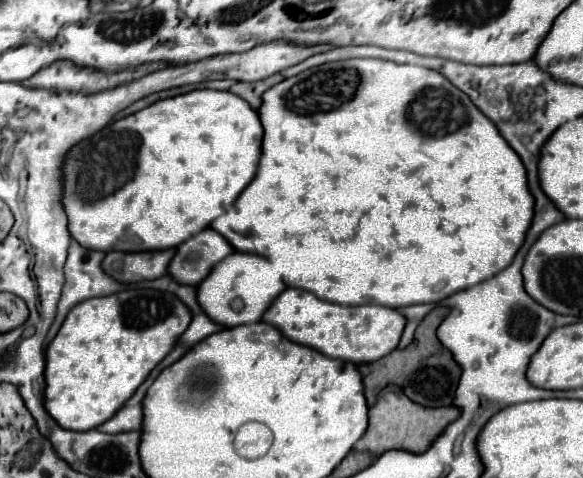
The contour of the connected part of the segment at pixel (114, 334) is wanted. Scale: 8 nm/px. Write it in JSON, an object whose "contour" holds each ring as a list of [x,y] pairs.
{"contour":[[[126,289],[108,297],[94,297],[78,303],[66,315],[58,335],[46,351],[46,411],[64,429],[96,429],[124,407],[134,391],[146,381],[150,371],[174,349],[190,321],[192,313],[176,295],[156,289]]]}

